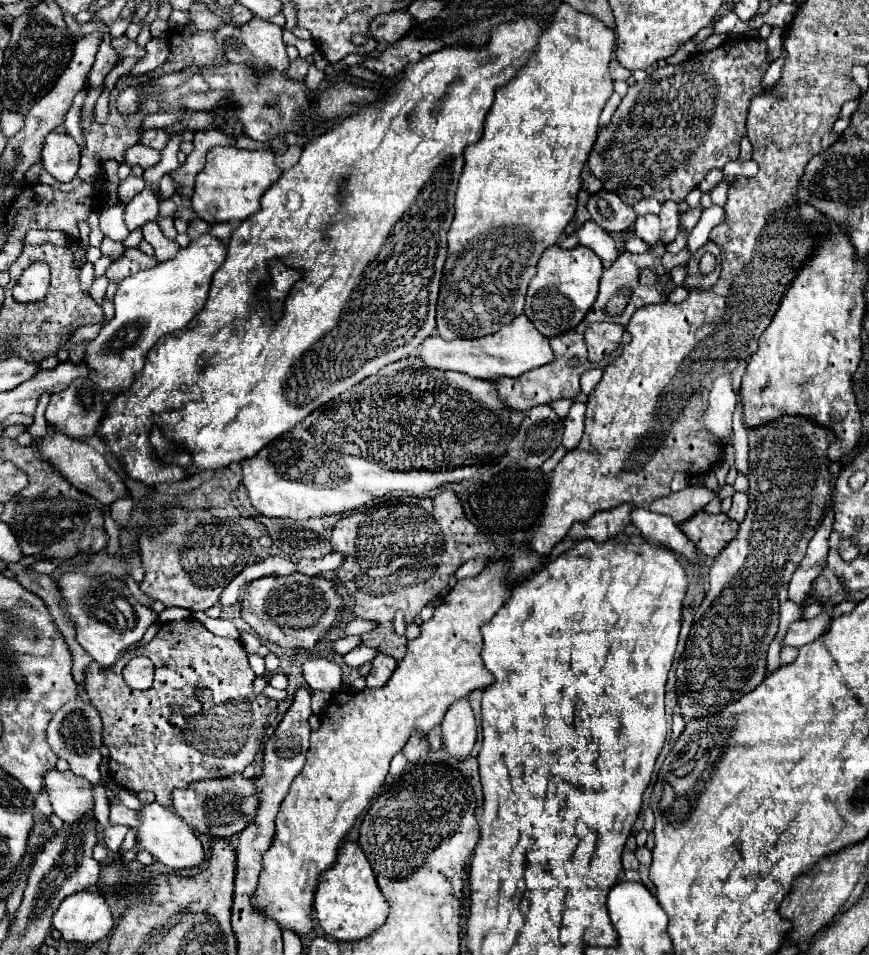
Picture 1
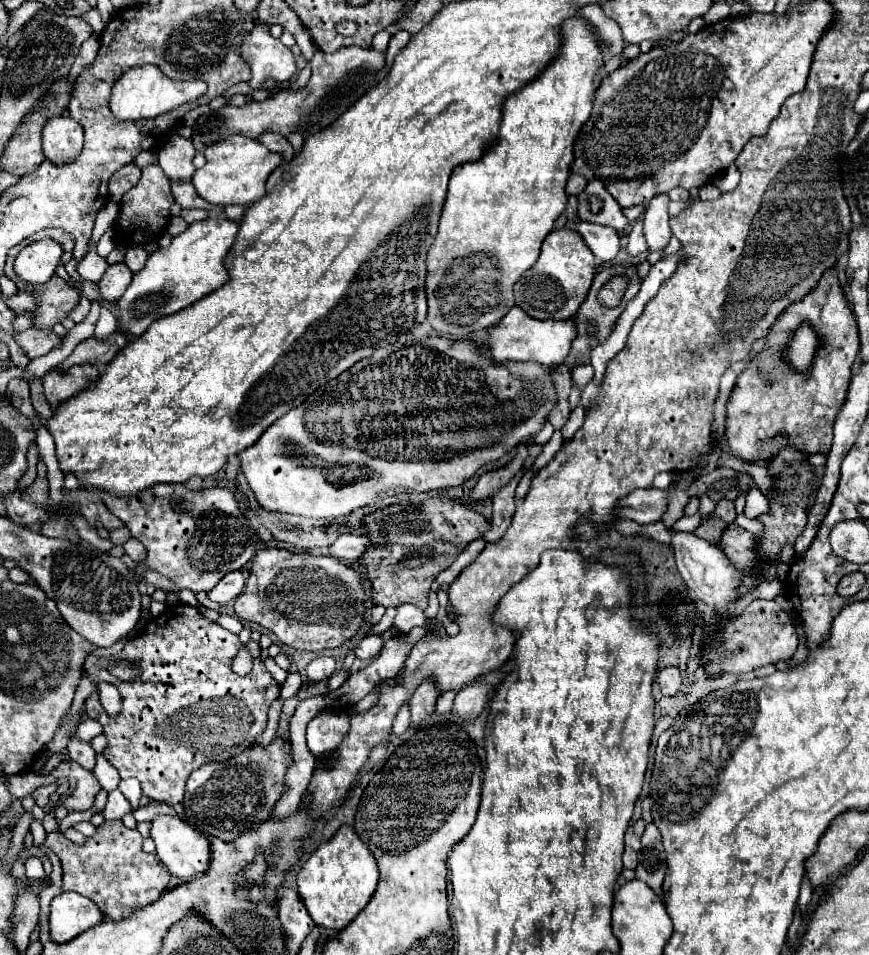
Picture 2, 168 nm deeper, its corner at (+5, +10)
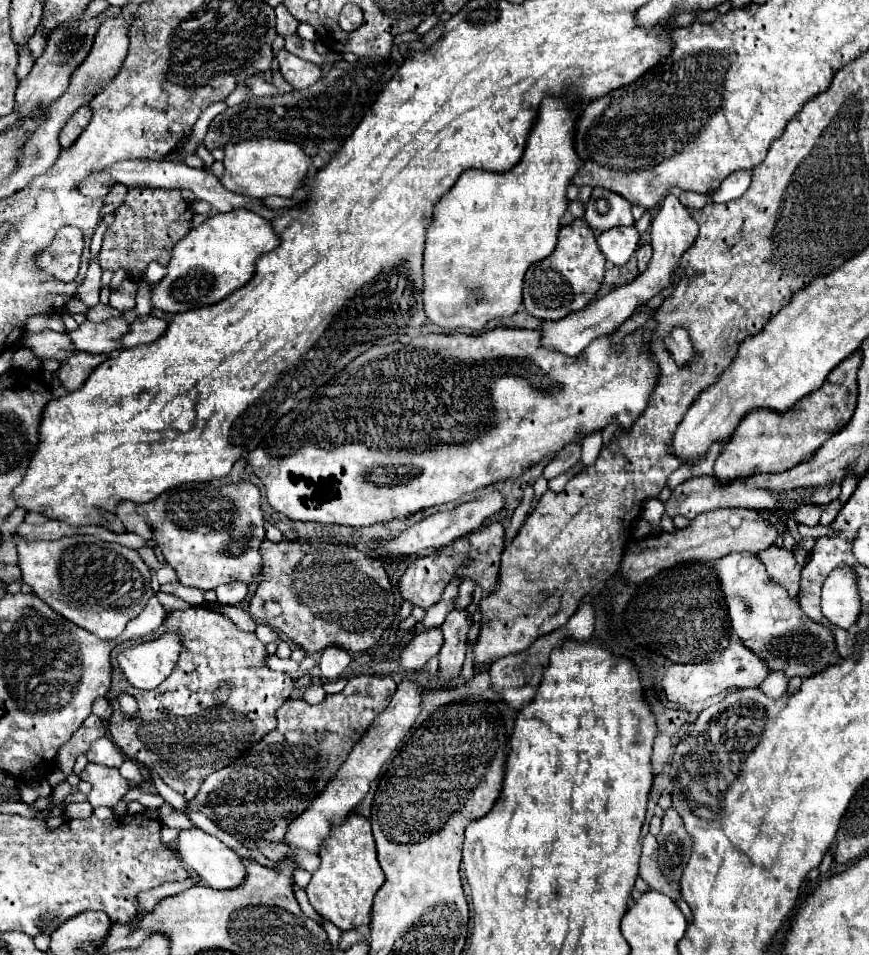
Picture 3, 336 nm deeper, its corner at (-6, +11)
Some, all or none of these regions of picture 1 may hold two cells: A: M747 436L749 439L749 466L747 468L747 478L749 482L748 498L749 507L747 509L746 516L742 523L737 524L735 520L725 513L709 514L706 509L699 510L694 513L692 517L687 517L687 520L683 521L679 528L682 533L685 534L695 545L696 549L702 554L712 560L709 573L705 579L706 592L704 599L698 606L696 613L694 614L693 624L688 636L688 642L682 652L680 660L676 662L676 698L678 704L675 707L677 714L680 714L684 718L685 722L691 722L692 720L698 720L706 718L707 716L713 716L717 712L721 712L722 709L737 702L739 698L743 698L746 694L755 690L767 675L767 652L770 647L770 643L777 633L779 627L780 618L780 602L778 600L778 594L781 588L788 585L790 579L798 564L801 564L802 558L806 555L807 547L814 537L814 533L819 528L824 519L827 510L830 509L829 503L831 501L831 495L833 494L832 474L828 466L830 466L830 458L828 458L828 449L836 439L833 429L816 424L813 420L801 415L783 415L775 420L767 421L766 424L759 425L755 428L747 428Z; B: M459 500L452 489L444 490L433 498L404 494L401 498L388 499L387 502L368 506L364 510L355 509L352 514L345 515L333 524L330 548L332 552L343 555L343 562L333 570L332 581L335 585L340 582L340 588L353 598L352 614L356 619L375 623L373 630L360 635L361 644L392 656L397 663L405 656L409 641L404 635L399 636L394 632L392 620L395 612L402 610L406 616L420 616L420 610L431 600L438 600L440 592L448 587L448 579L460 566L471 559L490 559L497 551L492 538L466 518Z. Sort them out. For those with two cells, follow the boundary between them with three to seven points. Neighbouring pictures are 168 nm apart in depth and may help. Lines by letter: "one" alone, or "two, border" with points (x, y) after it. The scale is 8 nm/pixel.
A: two, border (738, 524), (735, 535), (711, 559)
B: one

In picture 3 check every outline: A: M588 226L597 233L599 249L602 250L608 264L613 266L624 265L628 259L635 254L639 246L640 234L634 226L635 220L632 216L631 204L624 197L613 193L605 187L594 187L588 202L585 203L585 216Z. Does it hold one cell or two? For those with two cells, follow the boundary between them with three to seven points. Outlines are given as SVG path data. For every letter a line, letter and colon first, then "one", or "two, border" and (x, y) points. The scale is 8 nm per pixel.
A: two, border (632, 227), (623, 225), (597, 233)

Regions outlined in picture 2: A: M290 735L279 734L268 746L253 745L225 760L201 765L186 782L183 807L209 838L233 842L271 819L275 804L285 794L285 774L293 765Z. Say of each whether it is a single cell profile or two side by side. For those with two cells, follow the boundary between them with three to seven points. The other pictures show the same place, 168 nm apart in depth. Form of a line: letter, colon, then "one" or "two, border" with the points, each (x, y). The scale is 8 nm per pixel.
A: one

